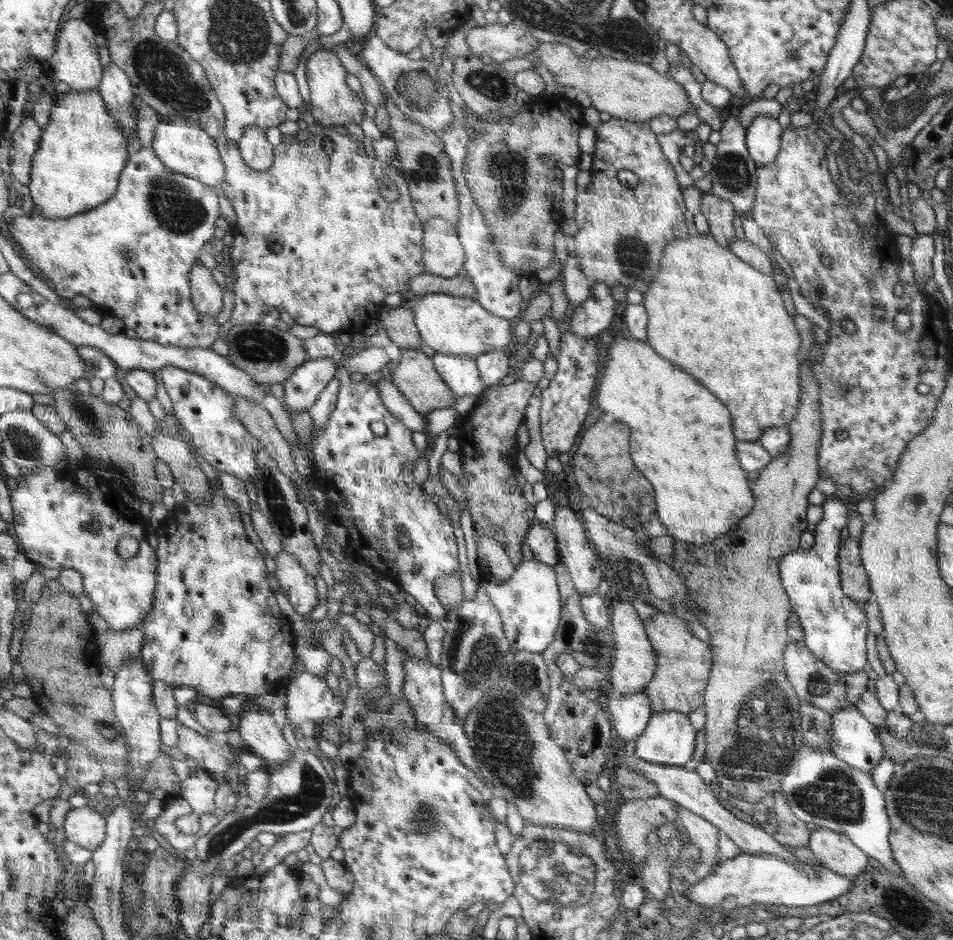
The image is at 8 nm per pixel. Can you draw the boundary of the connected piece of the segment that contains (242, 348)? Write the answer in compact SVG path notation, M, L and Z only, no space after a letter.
M263 321L260 323L249 323L248 326L243 324L233 326L225 335L224 340L228 342L230 354L228 358L238 365L241 371L244 371L249 377L252 377L258 384L266 387L269 383L282 383L294 371L306 361L306 350L304 350L303 340L298 339L289 331L282 331L277 329L274 323L270 321Z

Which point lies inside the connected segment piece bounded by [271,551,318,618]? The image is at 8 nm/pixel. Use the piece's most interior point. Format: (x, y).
(298, 587)

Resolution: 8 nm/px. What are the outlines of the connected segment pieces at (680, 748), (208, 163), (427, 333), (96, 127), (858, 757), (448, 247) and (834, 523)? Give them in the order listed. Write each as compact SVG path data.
M678 711L652 713L646 728L636 740L635 755L648 761L663 765L686 766L694 754L696 730L690 716Z
M192 120L171 121L158 127L153 145L156 154L175 171L203 180L208 186L223 185L227 180L227 164L221 155L217 139L202 125Z
M430 293L417 299L412 307L416 324L431 352L454 356L478 357L490 350L502 350L510 344L512 324L510 319L490 314L476 298L452 296L446 293Z
M72 89L65 95L59 94L56 97L55 115L53 116L52 123L48 125L48 128L45 128L46 132L44 134L44 140L40 151L36 154L33 162L33 179L29 184L32 199L36 204L35 208L40 211L42 216L46 216L46 218L50 218L50 220L72 218L74 216L78 216L78 214L82 214L82 212L90 212L90 210L94 210L94 208L98 208L102 206L102 204L106 204L108 200L113 199L114 196L116 196L116 193L119 191L121 179L123 178L123 172L131 160L130 142L128 142L128 138L126 138L126 134L124 134L124 130L122 129L123 126L120 122L110 114L110 110L108 110L106 100L104 100L101 90L80 92Z
M854 705L839 708L831 714L831 720L831 751L846 764L870 773L885 757L876 725Z
M434 218L423 223L423 260L426 272L450 278L465 264L465 250L453 224Z
M840 493L827 496L821 505L824 510L822 520L812 530L815 543L811 549L800 553L788 553L784 558L784 564L780 564L780 576L784 576L784 588L788 588L788 596L792 596L792 608L796 608L796 615L800 619L802 631L804 631L803 643L814 653L816 657L824 661L834 672L858 672L866 664L866 616L864 610L843 592L840 584L839 548L842 546L840 531L848 518L847 504L840 499Z

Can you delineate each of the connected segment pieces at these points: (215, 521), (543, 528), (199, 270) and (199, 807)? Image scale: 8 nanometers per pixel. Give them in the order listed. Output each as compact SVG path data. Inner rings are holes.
M216 494L211 504L198 504L187 495L186 497L187 501L181 504L182 508L180 508L180 512L172 513L176 517L172 518L172 522L170 522L166 542L160 542L155 610L139 626L140 628L144 628L144 632L146 632L146 641L142 656L145 666L156 679L165 680L175 688L182 688L182 686L196 688L196 691L200 694L211 697L212 699L234 697L239 694L268 696L272 683L284 680L284 678L291 680L295 676L295 668L293 666L296 664L296 656L294 656L294 650L292 650L292 646L294 646L294 638L292 636L294 634L290 630L291 626L288 620L284 620L284 616L282 616L282 612L280 612L280 608L278 608L278 604L276 604L276 600L272 596L273 591L268 586L269 582L266 582L264 560L262 560L258 548L246 536L246 530L244 530L242 520L240 520L238 503L228 497L224 499L224 497Z
M537 519L528 529L525 543L528 544L534 559L554 567L560 562L557 540L551 523Z
M199 261L191 274L195 305L206 317L216 317L224 308L224 289L214 278L212 270Z
M198 769L183 781L180 794L192 803L200 816L216 812L217 792L220 787L218 779L206 769Z

